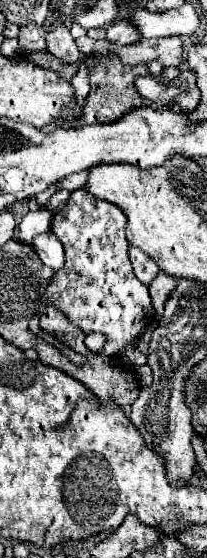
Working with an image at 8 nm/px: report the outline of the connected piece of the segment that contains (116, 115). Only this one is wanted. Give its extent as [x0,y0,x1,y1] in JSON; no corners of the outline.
[85,54,159,124]

